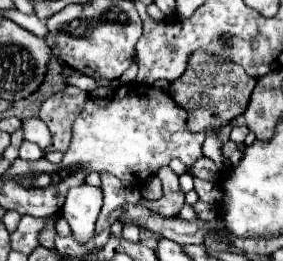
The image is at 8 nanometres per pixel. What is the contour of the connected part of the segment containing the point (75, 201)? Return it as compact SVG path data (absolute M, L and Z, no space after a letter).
M92 185L72 187L62 207L62 217L72 227L72 237L78 243L88 243L96 233L96 221L102 209L102 189Z

